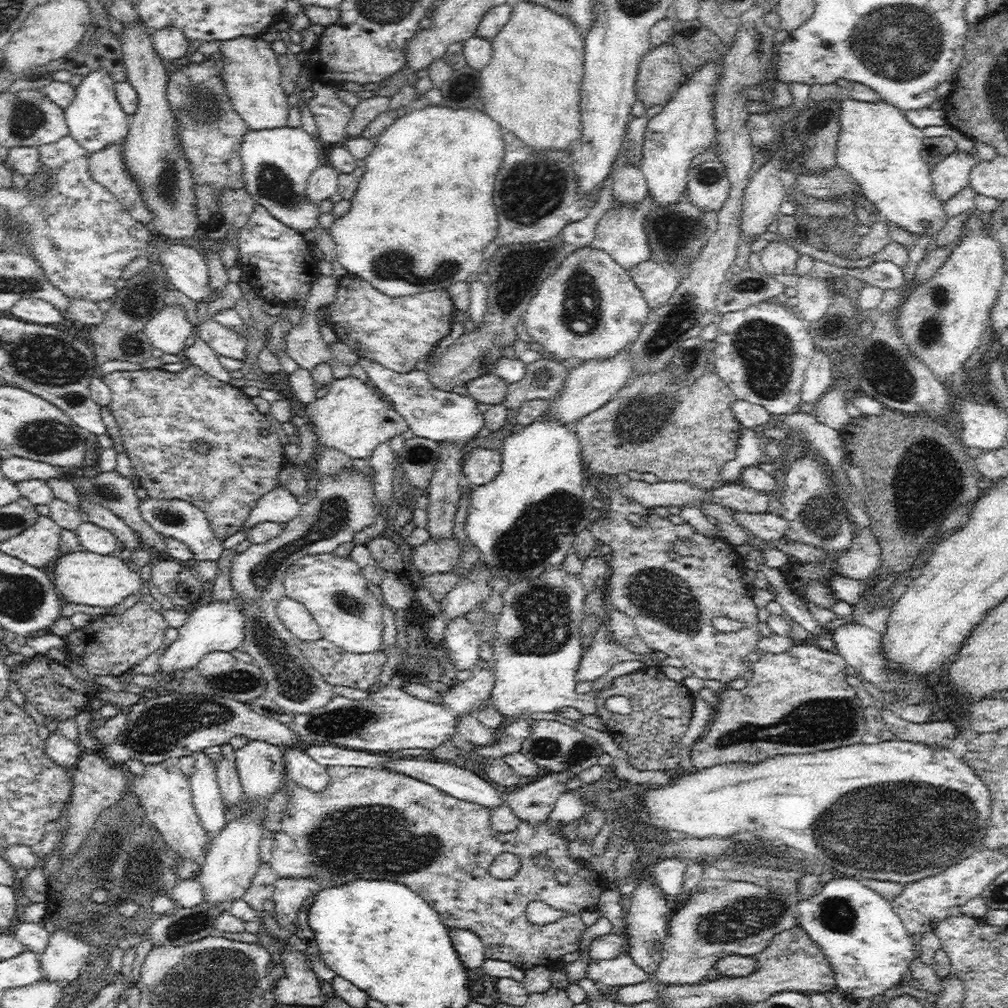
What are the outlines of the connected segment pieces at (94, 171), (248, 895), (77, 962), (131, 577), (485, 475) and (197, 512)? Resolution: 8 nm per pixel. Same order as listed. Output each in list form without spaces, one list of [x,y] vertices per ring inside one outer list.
[[[123,142],[108,144],[89,155],[89,171],[94,182],[108,189],[138,222],[150,226],[153,212],[143,201],[141,190],[131,177],[123,159]]]
[[[262,864],[255,872],[254,878],[244,894],[243,900],[254,911],[260,913],[263,904],[270,900],[274,894],[275,884],[279,876],[269,864]]]
[[[63,928],[54,931],[50,934],[48,946],[40,954],[43,978],[64,983],[76,980],[82,966],[88,962],[89,954],[90,947],[73,932],[66,932]]]
[[[83,548],[67,555],[60,554],[55,568],[50,572],[56,592],[62,597],[63,602],[109,609],[116,607],[126,596],[136,594],[142,588],[140,573],[132,572],[128,564],[124,564],[120,558],[90,552]]]
[[[477,447],[465,455],[462,467],[463,480],[474,487],[488,484],[502,466],[502,455],[498,449]]]
[[[147,496],[139,502],[139,509],[142,518],[150,523],[154,530],[157,530],[164,537],[172,537],[187,544],[193,552],[196,561],[217,562],[221,558],[222,551],[224,550],[222,541],[216,538],[204,511],[194,506],[191,502],[176,498],[160,500],[159,498]]]

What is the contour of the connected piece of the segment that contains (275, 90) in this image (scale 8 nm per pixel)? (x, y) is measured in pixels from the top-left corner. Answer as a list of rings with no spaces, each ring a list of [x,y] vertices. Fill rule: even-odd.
[[[248,35],[222,41],[220,49],[224,59],[226,94],[248,128],[264,130],[286,126],[290,107],[281,85],[280,61],[272,50],[271,42]]]

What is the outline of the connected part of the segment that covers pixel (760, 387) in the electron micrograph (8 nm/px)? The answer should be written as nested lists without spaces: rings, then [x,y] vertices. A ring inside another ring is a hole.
[[[776,301],[752,304],[745,310],[722,315],[715,342],[717,347],[710,357],[715,364],[715,372],[737,399],[760,404],[770,415],[790,415],[798,410],[802,404],[802,385],[816,350],[803,319],[797,318],[785,305]]]

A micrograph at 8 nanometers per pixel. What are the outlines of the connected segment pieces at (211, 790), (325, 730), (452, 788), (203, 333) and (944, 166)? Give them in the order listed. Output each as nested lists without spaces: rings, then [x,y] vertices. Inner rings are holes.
[[[203,751],[191,756],[194,757],[194,772],[189,776],[193,806],[202,829],[212,840],[220,835],[229,819],[217,784],[217,767]]]
[[[490,666],[484,669],[473,668],[470,678],[464,681],[457,681],[449,690],[441,692],[439,701],[432,702],[408,694],[403,689],[402,683],[399,682],[398,673],[395,672],[385,687],[382,687],[377,692],[370,692],[366,698],[352,700],[351,698],[334,696],[322,708],[313,710],[308,714],[295,714],[290,726],[300,742],[307,748],[336,745],[381,754],[387,750],[406,750],[406,748],[417,748],[421,752],[427,752],[440,746],[444,740],[448,740],[448,738],[456,734],[458,716],[475,714],[484,704],[487,704],[488,699],[491,697],[493,686],[494,673]]]
[[[403,758],[391,760],[390,763],[380,765],[380,767],[392,770],[393,772],[402,772],[403,774],[406,774],[406,776],[416,778],[421,782],[426,782],[435,788],[450,794],[450,796],[454,796],[456,799],[488,807],[488,809],[499,805],[505,805],[505,800],[501,798],[503,794],[494,788],[494,784],[489,784],[486,780],[480,778],[480,776],[474,774],[474,772],[470,772],[470,770],[465,770],[454,764],[444,764],[444,762],[440,760],[430,762],[430,760],[422,760],[422,758],[420,758],[420,760],[418,760],[418,758]]]
[[[214,318],[206,320],[198,333],[202,341],[210,347],[216,355],[222,355],[235,360],[243,361],[246,358],[248,333],[238,333],[222,324],[215,322]]]
[[[952,152],[931,169],[933,191],[942,203],[969,186],[969,174],[976,164],[976,153]]]

